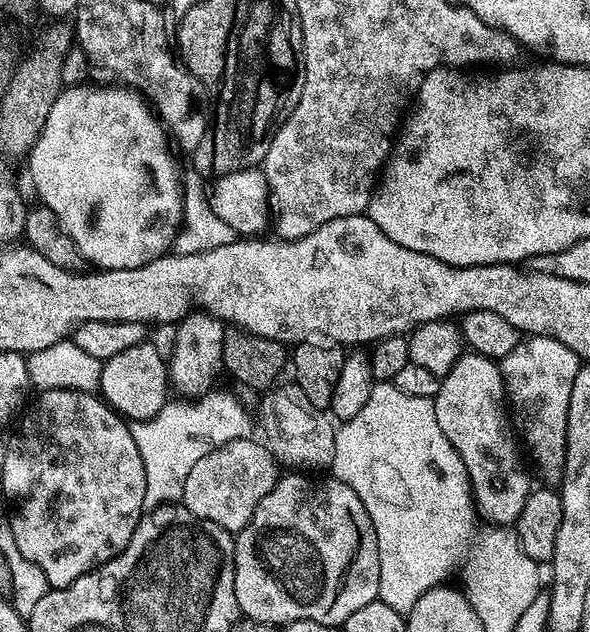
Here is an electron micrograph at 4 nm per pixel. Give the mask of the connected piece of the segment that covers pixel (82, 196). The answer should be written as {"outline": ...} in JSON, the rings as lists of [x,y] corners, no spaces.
{"outline":[[[67,86],[60,91],[57,102],[53,102],[53,110],[49,110],[49,118],[45,118],[45,126],[39,137],[35,139],[35,145],[31,148],[29,159],[31,159],[31,172],[35,175],[35,188],[39,191],[38,199],[46,204],[49,210],[53,210],[53,214],[59,219],[59,225],[62,226],[69,238],[73,238],[80,257],[86,263],[87,260],[91,263],[88,265],[99,270],[145,266],[157,259],[158,256],[164,255],[172,247],[173,239],[179,229],[183,209],[181,172],[180,169],[175,169],[175,160],[171,157],[170,150],[167,149],[167,138],[159,126],[160,119],[141,96],[117,86],[87,87]]]}

